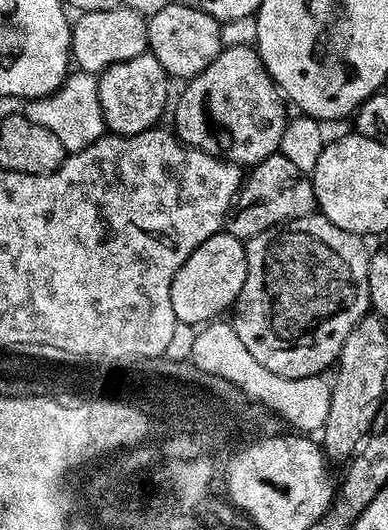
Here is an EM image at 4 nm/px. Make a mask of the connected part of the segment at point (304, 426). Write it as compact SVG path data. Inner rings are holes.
M213 320L198 329L196 333L198 334L191 344L189 358L199 370L219 375L240 389L252 391L254 395L262 399L260 404L270 413L272 410L273 413L280 414L291 425L288 427L292 431L322 431L325 416L329 416L329 400L331 399L331 382L326 377L286 378L277 376L250 355L228 321Z

